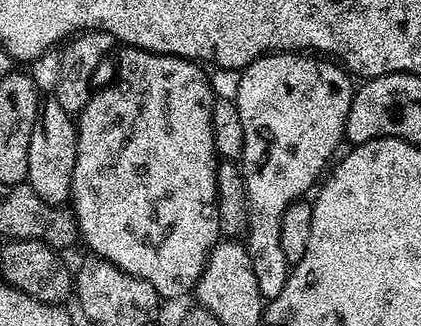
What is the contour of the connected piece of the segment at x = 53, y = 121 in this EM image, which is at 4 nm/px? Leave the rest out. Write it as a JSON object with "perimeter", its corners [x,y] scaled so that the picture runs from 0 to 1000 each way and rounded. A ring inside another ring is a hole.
{"perimeter":[[[112,304],[93,325],[93,347],[78,377],[78,402],[69,426],[69,512],[64,515],[62,564],[105,617],[109,629],[150,635],[162,626],[173,561],[173,512],[183,500],[183,383],[171,350],[145,328],[128,304]]]}

